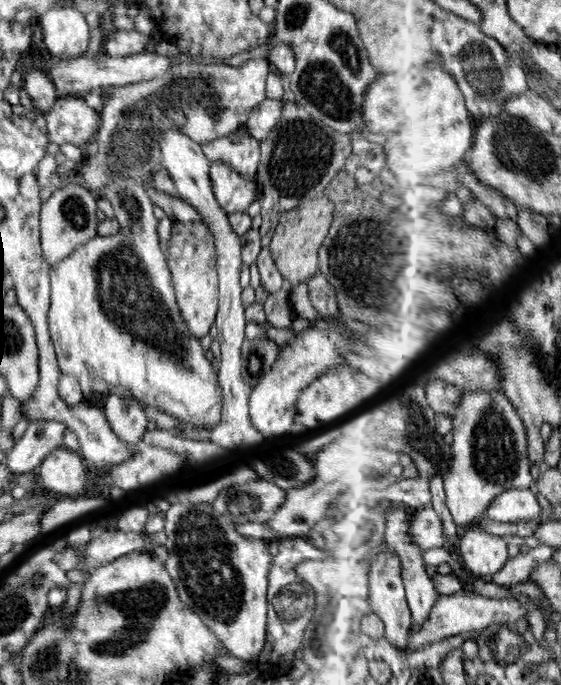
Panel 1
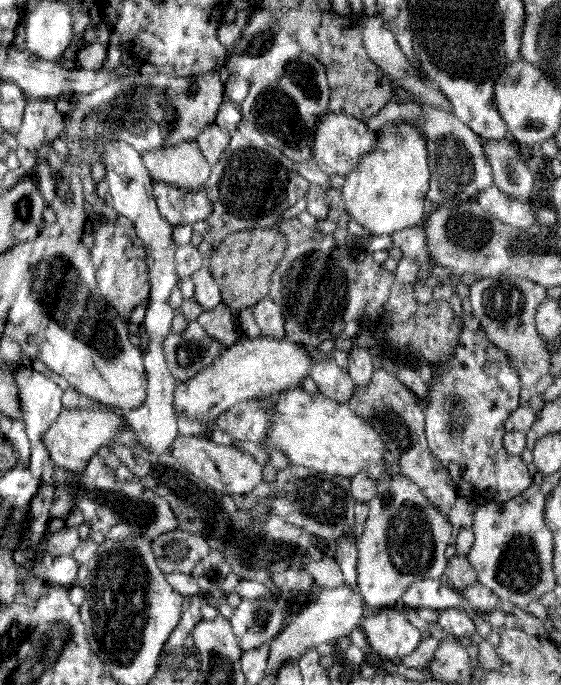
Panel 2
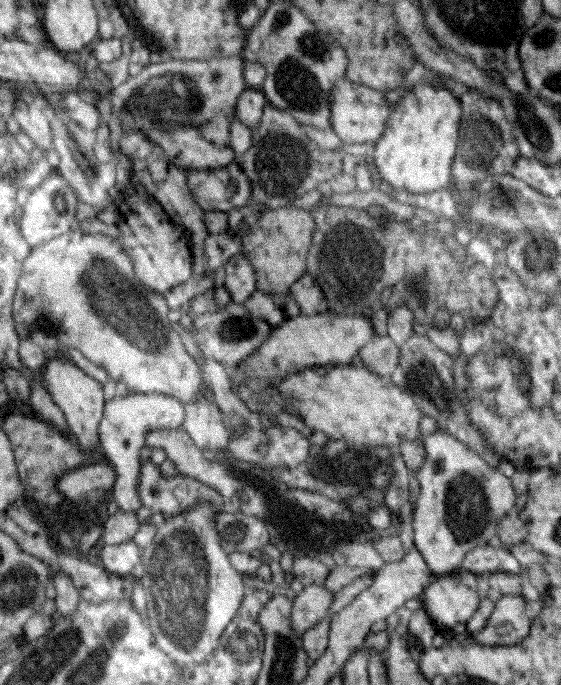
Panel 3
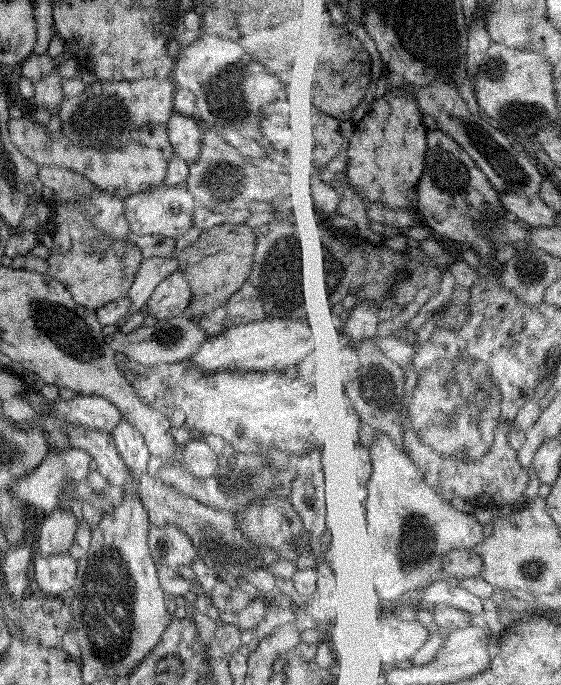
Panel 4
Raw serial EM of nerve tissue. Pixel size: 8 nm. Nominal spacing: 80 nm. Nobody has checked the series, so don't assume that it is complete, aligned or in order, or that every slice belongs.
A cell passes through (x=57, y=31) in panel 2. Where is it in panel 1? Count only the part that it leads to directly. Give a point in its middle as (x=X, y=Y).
(x=66, y=34)

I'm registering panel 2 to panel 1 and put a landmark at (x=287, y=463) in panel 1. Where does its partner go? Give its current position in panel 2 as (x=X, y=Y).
(x=216, y=513)

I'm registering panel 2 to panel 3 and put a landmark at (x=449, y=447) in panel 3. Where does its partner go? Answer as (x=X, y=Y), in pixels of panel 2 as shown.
(x=399, y=479)

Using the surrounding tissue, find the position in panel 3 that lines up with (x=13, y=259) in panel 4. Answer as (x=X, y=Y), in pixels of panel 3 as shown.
(x=83, y=227)

